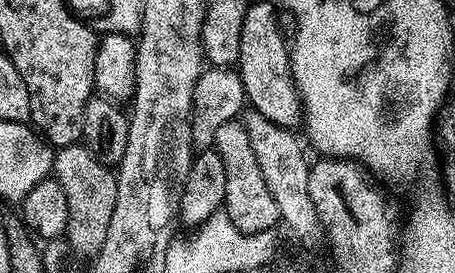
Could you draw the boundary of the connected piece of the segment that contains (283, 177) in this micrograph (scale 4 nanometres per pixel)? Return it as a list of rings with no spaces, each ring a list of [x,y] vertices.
[[[253,108],[243,115],[242,121],[246,128],[246,136],[250,136],[250,148],[254,148],[254,156],[258,156],[258,168],[262,168],[266,188],[270,188],[270,196],[274,196],[274,204],[278,204],[280,222],[292,229],[293,236],[306,249],[322,250],[326,244],[326,235],[314,200],[310,200],[310,158],[304,155],[299,140],[292,135],[295,133],[289,127],[280,126],[274,120],[267,119]]]

